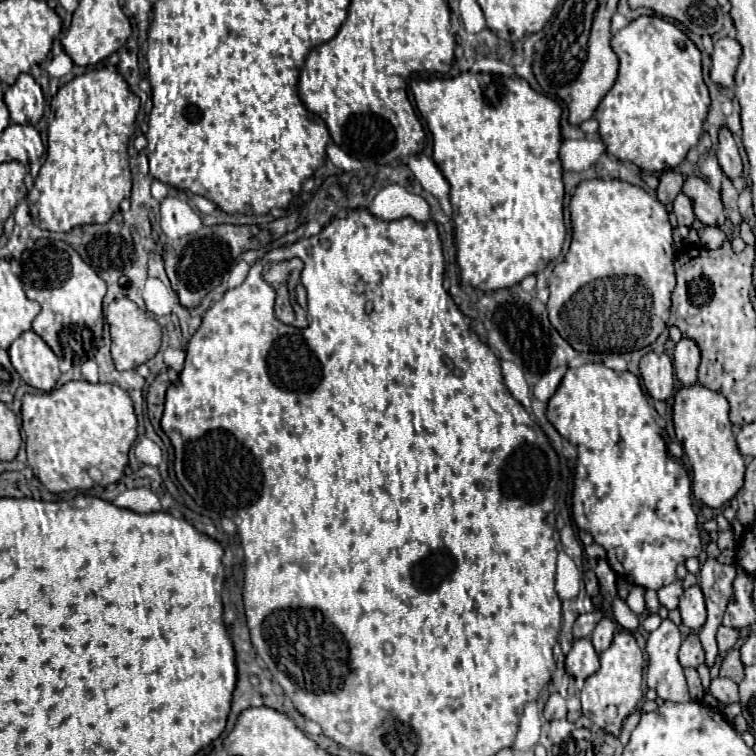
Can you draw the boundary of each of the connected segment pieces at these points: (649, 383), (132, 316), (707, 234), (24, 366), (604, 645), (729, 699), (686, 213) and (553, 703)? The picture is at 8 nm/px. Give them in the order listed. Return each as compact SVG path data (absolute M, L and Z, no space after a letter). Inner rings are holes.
M665 352L645 354L639 362L639 370L651 398L667 400L673 394L673 364Z
M117 298L109 304L107 308L107 322L111 326L111 356L115 362L117 370L135 370L137 366L145 364L147 360L151 360L161 346L161 326L157 320L149 318L145 310L141 310L135 302L131 302L129 298Z
M705 228L705 232L701 234L701 244L711 250L719 248L723 244L723 240L725 240L725 234L719 228Z
M23 332L7 352L21 380L43 392L55 388L61 374L59 358L35 332Z
M603 618L603 620L595 626L595 630L593 630L593 634L591 634L591 642L593 642L593 648L595 648L597 654L605 652L605 650L611 646L613 634L615 634L615 624L613 624L611 618Z
M715 678L715 680L711 680L711 694L713 694L719 702L723 702L723 704L739 702L737 684L731 682L729 678Z
M681 192L677 194L675 202L673 202L673 212L677 216L677 222L679 224L685 224L685 226L691 226L693 220L695 220L695 214L693 214L693 204L691 200Z
M555 692L549 696L549 700L545 702L545 718L547 720L553 720L553 718L565 718L567 716L567 706L565 706L565 700Z

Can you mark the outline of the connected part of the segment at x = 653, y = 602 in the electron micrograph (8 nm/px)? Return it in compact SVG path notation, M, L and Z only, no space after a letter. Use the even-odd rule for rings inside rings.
M649 589L646 590L645 591L645 602L646 602L645 611L640 616L640 619L645 619L648 616L658 614L660 604L657 598L656 591L649 590Z

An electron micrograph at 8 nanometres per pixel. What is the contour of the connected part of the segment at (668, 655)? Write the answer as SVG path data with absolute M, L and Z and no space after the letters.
M663 620L657 630L647 638L647 686L653 688L659 698L671 702L689 702L689 688L683 674L683 666L677 660L681 646L679 628L671 620Z

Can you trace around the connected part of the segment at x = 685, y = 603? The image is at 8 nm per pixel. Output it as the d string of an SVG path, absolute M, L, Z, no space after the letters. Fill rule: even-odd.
M697 584L687 588L685 594L681 596L679 612L681 612L683 624L687 628L691 628L691 630L699 630L705 624L705 618L707 618L705 600L703 600L703 592L701 592L701 588Z

